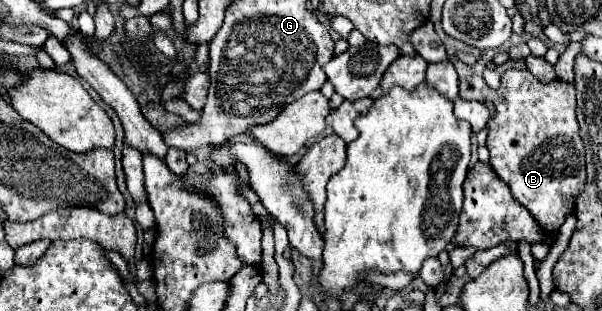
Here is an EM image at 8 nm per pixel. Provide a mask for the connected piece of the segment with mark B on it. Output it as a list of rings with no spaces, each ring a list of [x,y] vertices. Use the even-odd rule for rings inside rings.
[[[508,69],[498,89],[490,89],[480,75],[470,75],[460,81],[460,97],[467,101],[492,101],[496,113],[488,121],[488,141],[486,147],[490,151],[490,165],[494,173],[508,183],[512,195],[520,205],[524,205],[530,215],[536,219],[540,229],[546,235],[558,233],[560,225],[566,221],[566,217],[574,211],[576,197],[584,191],[586,183],[586,169],[584,169],[584,145],[576,129],[576,89],[574,83],[554,79],[550,83],[538,81],[528,69]]]

